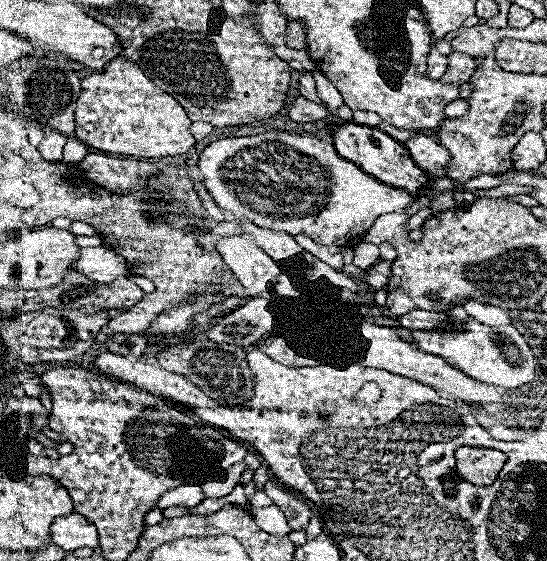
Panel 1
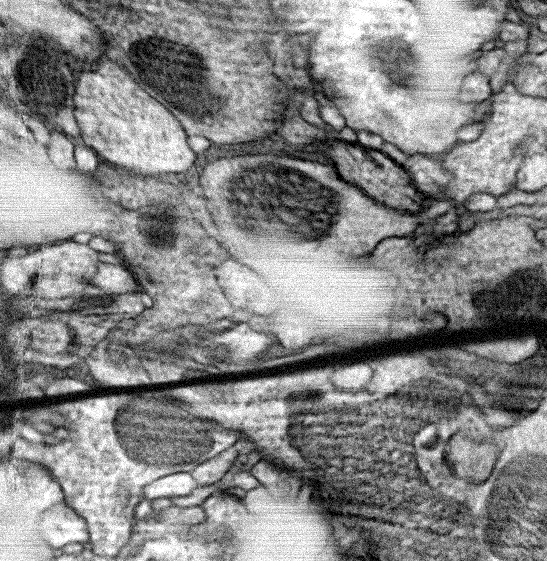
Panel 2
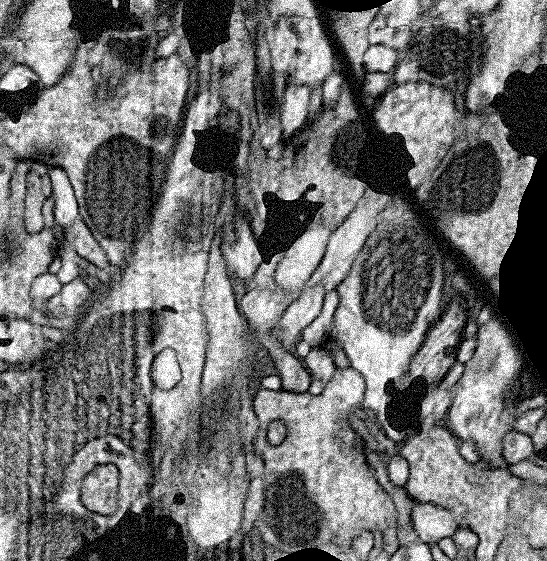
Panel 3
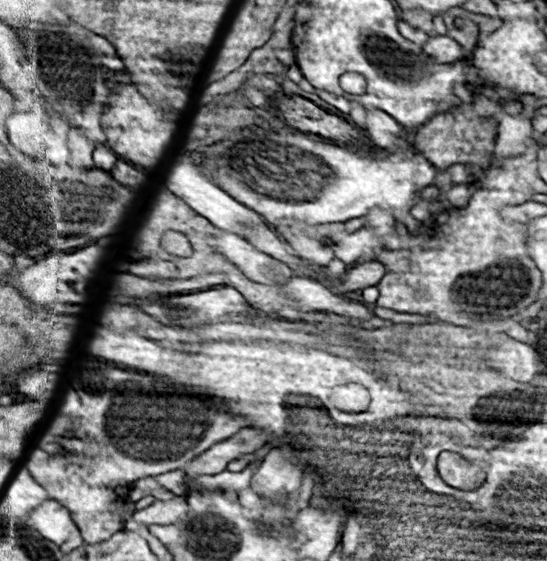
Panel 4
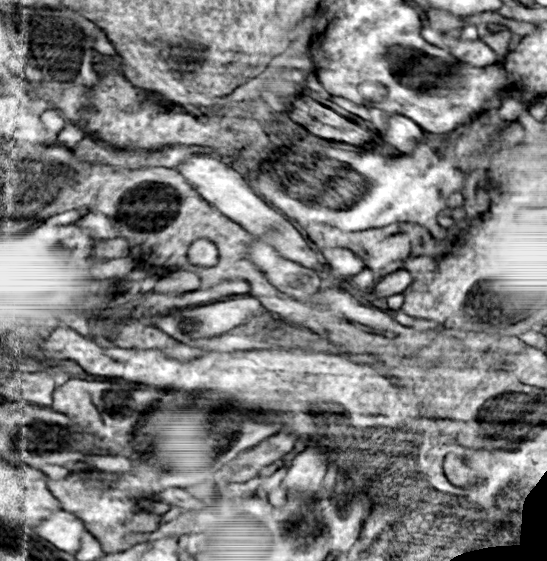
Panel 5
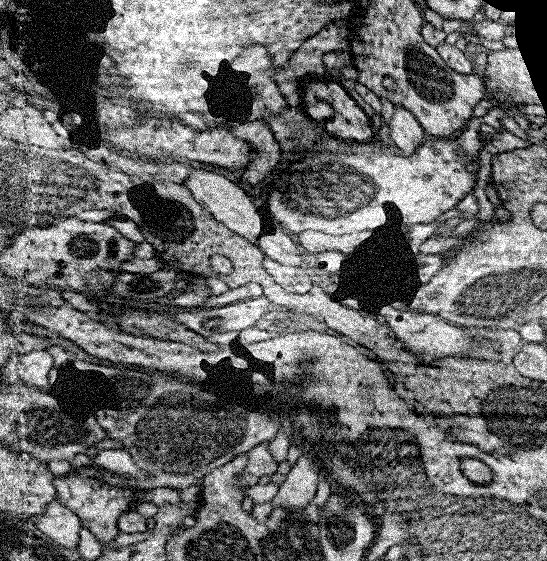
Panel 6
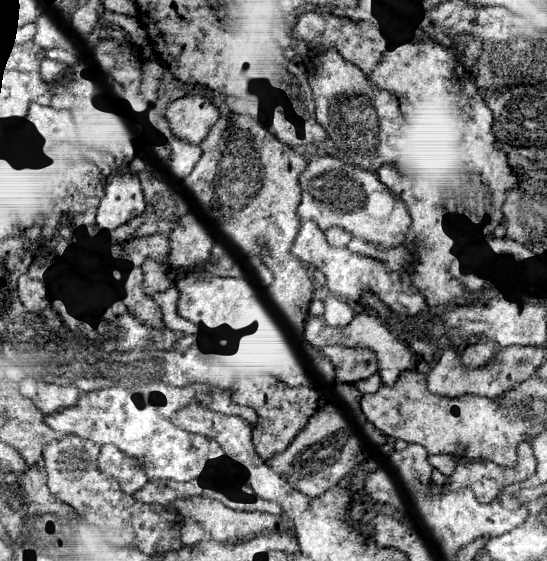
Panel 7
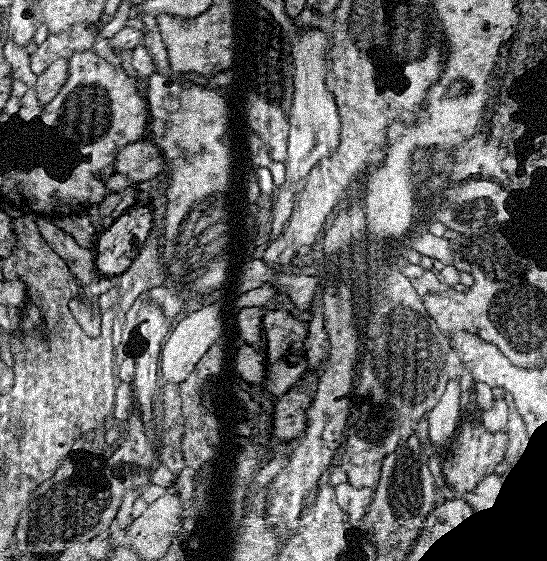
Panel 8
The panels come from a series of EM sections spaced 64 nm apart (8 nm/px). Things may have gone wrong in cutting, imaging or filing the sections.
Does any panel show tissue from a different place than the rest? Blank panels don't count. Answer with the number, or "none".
7

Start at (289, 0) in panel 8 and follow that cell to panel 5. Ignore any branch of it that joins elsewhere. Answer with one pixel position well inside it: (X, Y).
(534, 339)

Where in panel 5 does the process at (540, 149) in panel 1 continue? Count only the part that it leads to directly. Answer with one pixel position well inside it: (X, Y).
(534, 134)

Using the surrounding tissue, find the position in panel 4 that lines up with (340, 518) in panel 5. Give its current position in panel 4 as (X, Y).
(320, 522)

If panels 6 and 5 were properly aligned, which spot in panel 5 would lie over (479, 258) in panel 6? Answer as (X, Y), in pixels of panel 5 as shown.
(470, 264)

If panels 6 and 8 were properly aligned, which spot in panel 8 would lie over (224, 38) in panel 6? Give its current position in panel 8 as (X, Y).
(62, 329)

